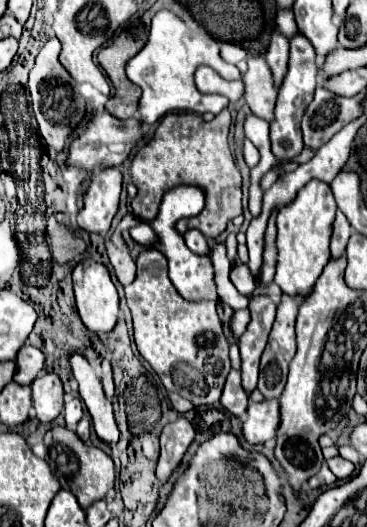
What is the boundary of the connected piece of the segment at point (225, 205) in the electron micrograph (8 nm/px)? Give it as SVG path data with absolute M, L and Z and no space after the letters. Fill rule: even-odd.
M229 110L217 114L211 122L205 122L197 114L167 114L155 130L155 136L133 158L131 180L137 186L137 196L131 200L133 214L139 220L155 220L161 204L161 196L167 186L195 184L205 188L205 208L193 216L177 222L177 232L197 228L207 240L217 238L229 220L241 214L241 174L235 166L235 158L227 144L231 116Z

